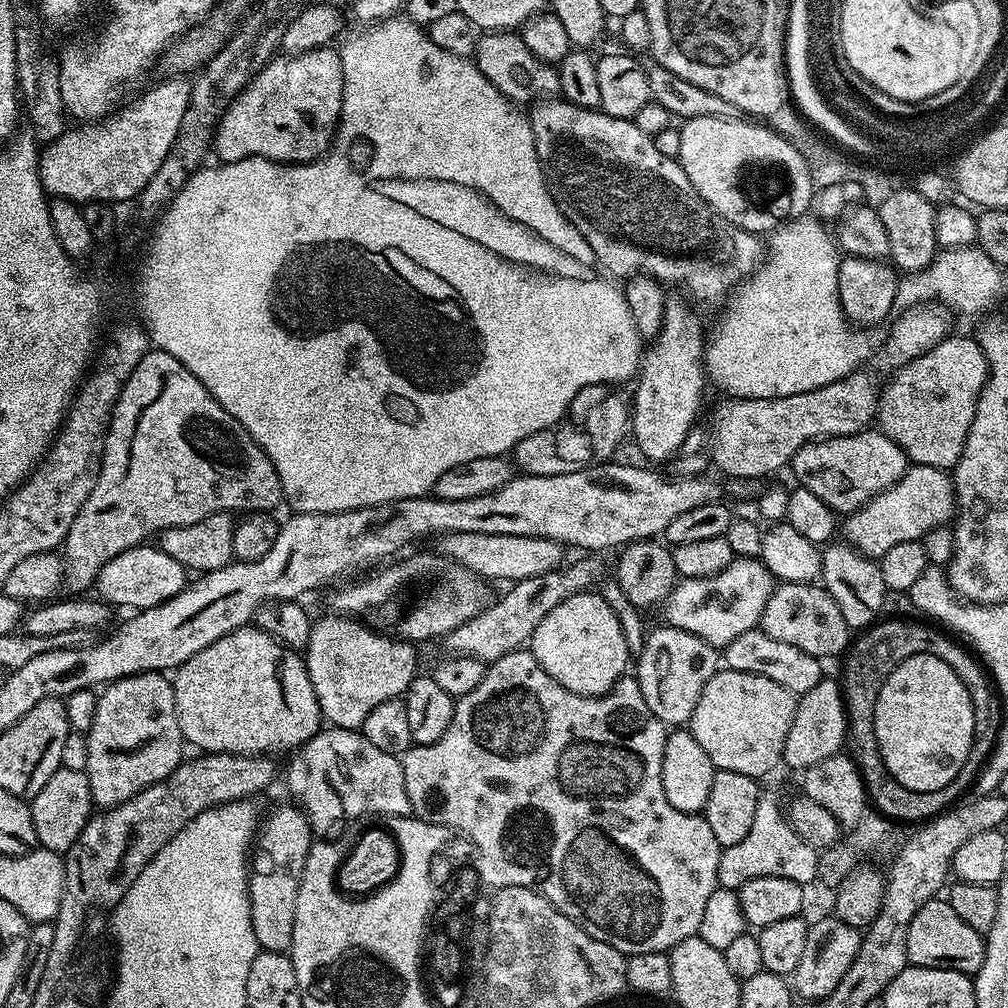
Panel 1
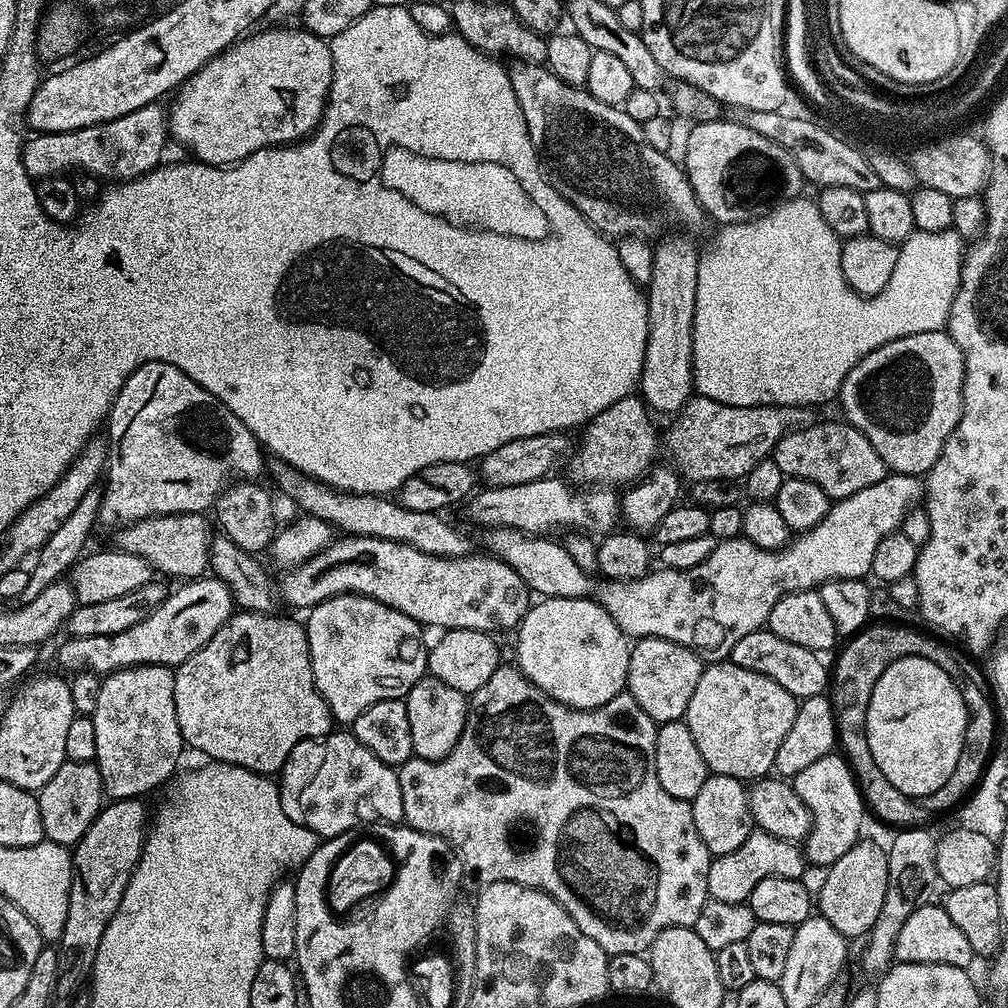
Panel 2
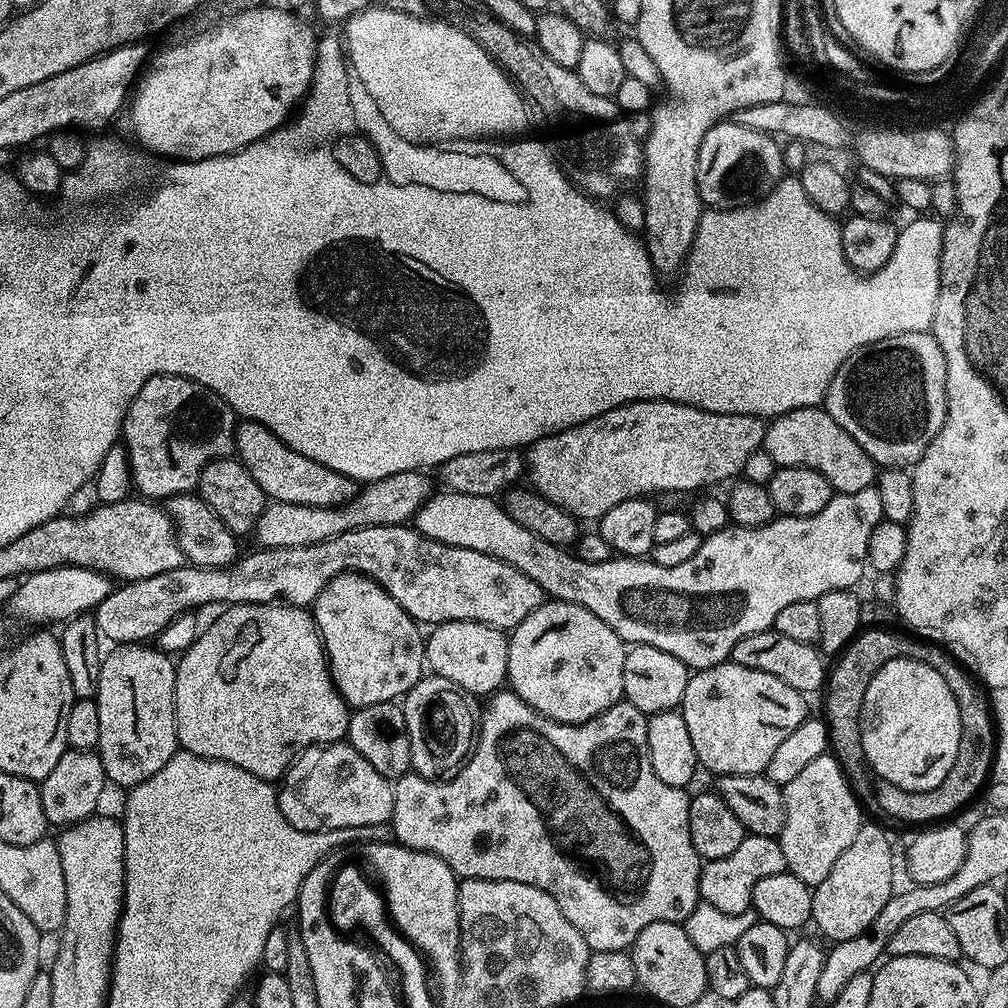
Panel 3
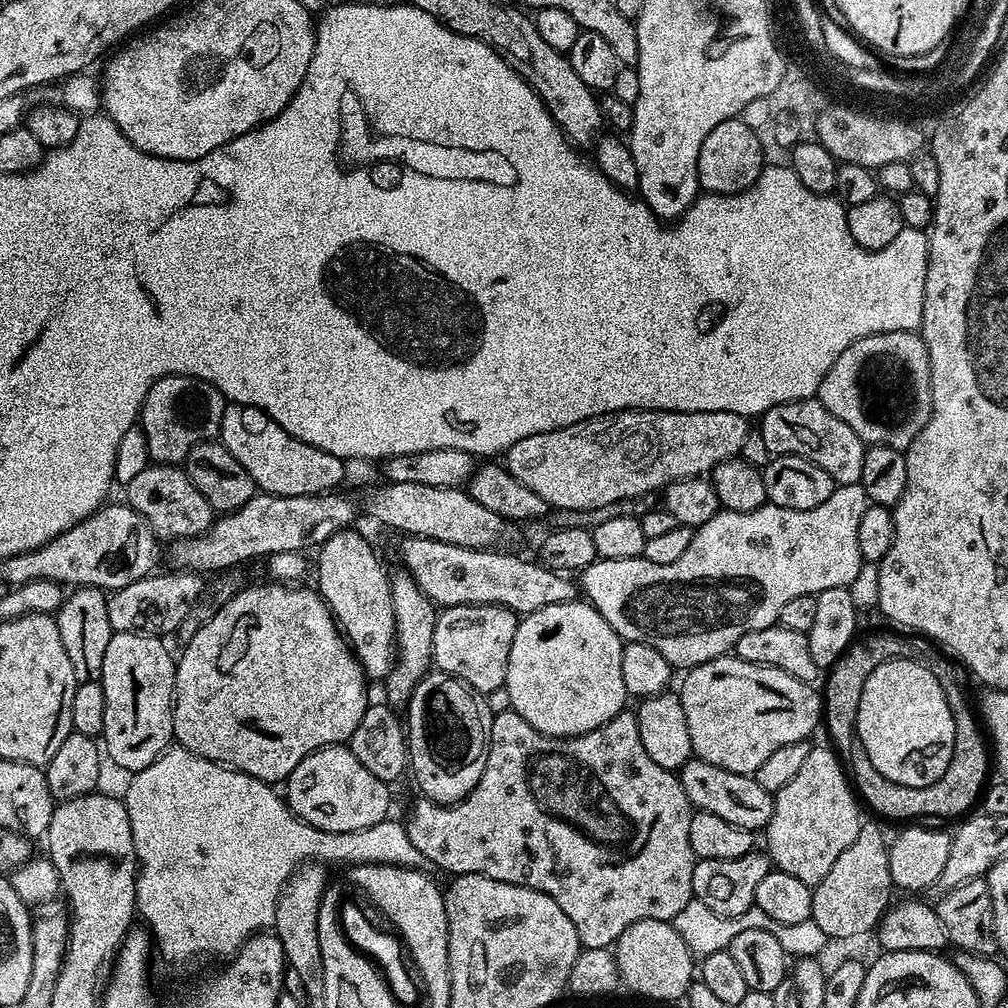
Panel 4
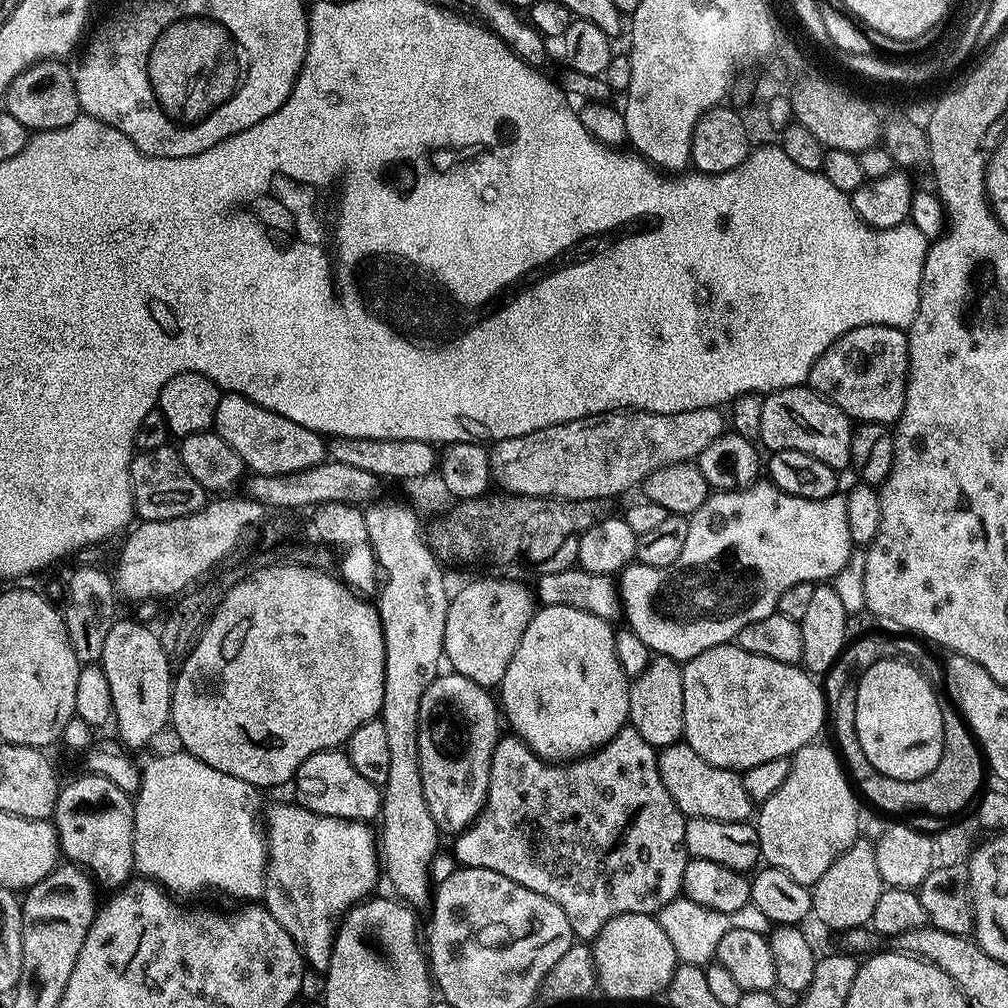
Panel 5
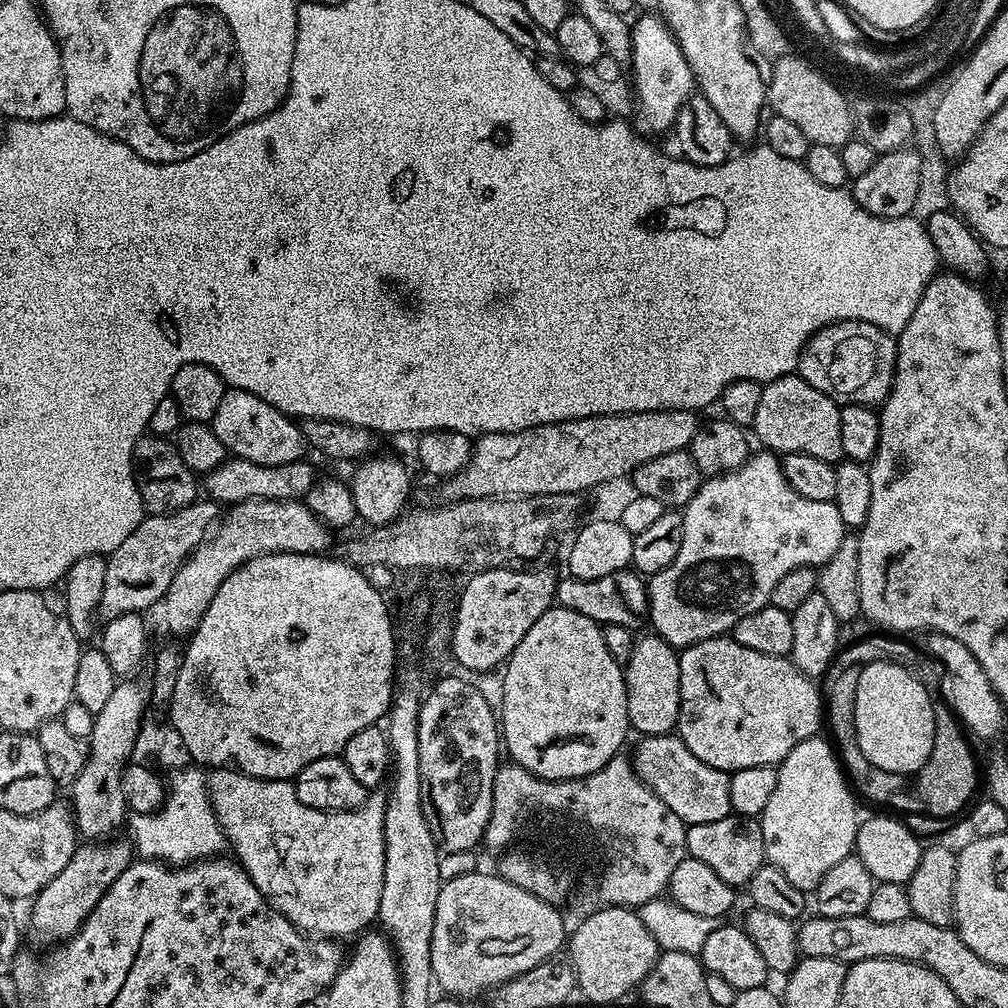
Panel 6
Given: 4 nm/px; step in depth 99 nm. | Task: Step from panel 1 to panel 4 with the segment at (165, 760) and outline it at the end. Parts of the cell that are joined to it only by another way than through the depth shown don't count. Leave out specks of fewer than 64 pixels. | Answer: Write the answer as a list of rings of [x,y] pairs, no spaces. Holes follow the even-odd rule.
[[[113,632],[110,638],[110,646],[106,646],[106,658],[102,658],[102,674],[99,682],[102,690],[106,694],[106,722],[104,723],[104,734],[102,737],[102,748],[108,756],[120,768],[125,768],[128,774],[140,772],[146,766],[150,766],[150,762],[154,762],[160,757],[164,751],[173,743],[172,735],[172,706],[176,695],[176,660],[174,656],[168,653],[168,648],[163,639],[158,636],[147,636],[144,632]]]

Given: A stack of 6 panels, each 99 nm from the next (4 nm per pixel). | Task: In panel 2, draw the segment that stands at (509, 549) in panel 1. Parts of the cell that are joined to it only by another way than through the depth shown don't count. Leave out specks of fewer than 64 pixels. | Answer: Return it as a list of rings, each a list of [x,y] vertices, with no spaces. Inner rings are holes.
[[[273,463],[272,476],[276,484],[297,504],[303,515],[313,516],[326,521],[341,533],[349,536],[373,536],[386,538],[414,546],[435,556],[467,556],[473,551],[472,544],[464,532],[459,532],[454,525],[439,512],[423,512],[404,508],[395,499],[382,496],[370,496],[357,492],[340,492],[303,474],[288,464]]]

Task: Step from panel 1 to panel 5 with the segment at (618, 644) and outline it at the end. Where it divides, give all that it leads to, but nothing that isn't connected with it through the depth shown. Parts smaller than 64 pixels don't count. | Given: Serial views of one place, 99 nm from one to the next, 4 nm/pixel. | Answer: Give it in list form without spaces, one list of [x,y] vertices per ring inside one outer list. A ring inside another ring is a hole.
[[[570,606],[541,607],[536,615],[532,617],[532,621],[526,626],[526,630],[522,634],[522,642],[518,642],[518,650],[514,650],[514,658],[510,658],[510,666],[506,666],[506,674],[498,686],[498,704],[502,709],[502,716],[506,721],[507,727],[509,724],[512,727],[509,729],[519,736],[532,752],[543,757],[544,760],[567,762],[575,760],[578,756],[587,756],[588,753],[595,752],[596,749],[608,742],[614,734],[618,734],[618,730],[622,730],[628,724],[630,677],[624,673],[622,666],[618,666],[618,654],[614,650],[615,637],[616,632],[609,621],[598,618],[586,610],[574,610]]]

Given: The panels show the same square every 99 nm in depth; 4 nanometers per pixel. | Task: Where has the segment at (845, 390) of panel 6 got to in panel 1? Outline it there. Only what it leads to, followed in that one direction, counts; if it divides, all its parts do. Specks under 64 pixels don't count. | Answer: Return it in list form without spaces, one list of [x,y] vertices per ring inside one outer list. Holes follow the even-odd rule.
[[[950,334],[941,344],[935,344],[929,352],[895,369],[889,376],[892,377],[888,385],[879,389],[876,401],[874,420],[879,431],[886,433],[908,455],[912,464],[945,470],[955,468],[974,422],[978,398],[988,381],[988,359],[979,339]]]

